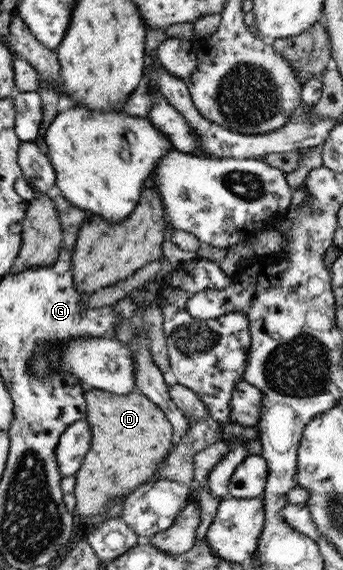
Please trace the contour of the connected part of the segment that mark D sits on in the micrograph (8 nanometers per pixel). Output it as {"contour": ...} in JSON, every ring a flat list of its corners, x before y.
{"contour":[[87,387,83,395,87,404,85,419,92,431,92,442,83,458,84,464,75,474,75,510,82,516,96,516,105,511,112,499,128,496,154,476,157,466,168,456,177,440,165,412,145,394,135,391,119,395]]}

